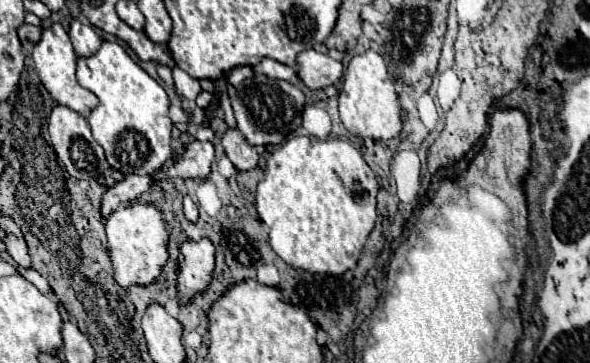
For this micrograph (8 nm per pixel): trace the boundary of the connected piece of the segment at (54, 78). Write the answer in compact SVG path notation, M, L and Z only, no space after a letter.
M52 24L52 28L44 30L40 42L32 50L32 60L34 60L36 72L38 72L44 88L52 96L52 100L56 104L66 106L66 108L82 114L84 118L88 118L92 108L96 108L96 94L92 94L90 90L82 88L76 82L76 60L78 60L78 56L74 54L74 48L72 48L72 42L68 38L68 32L60 24Z

